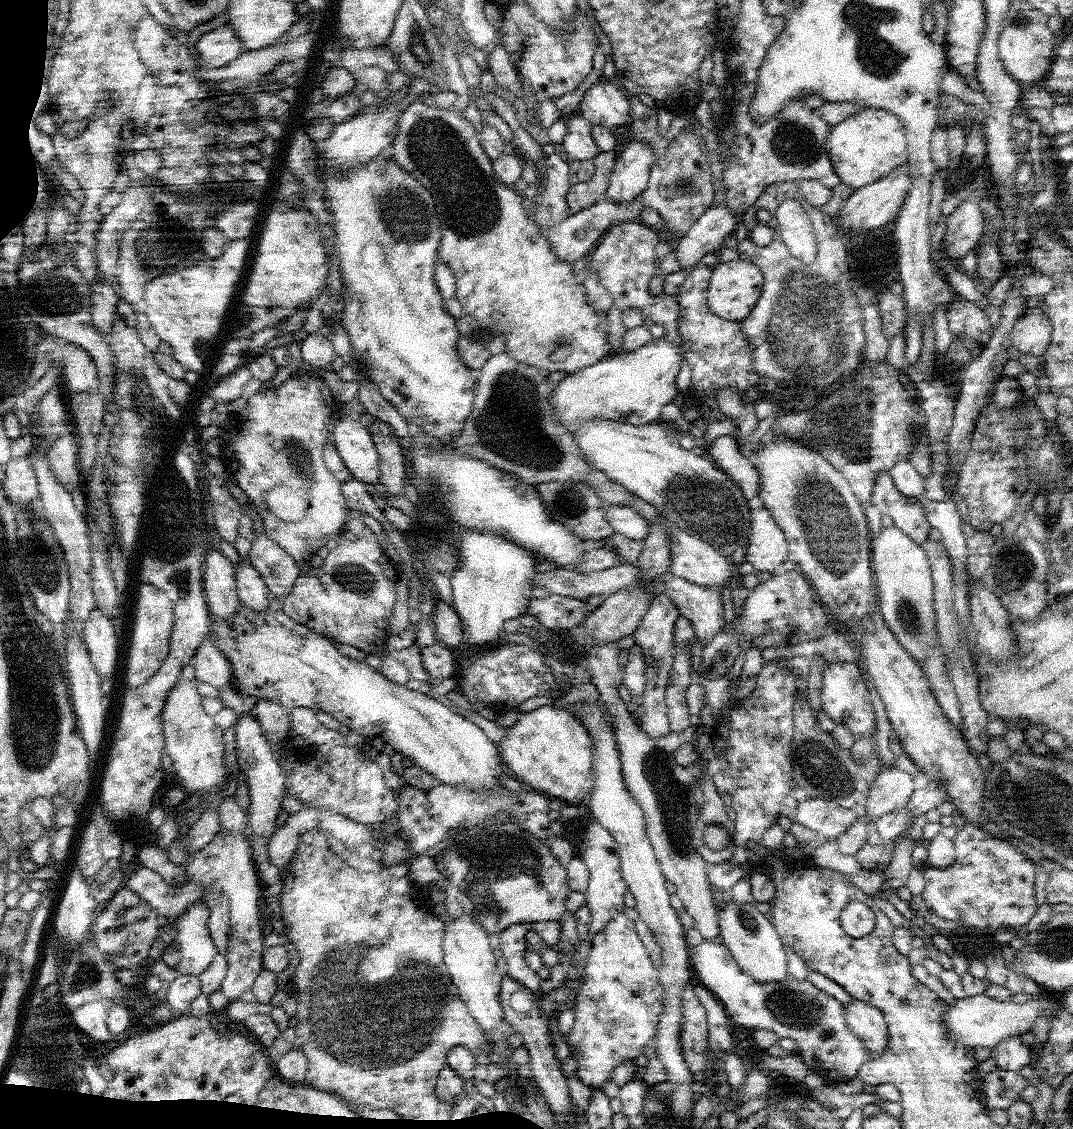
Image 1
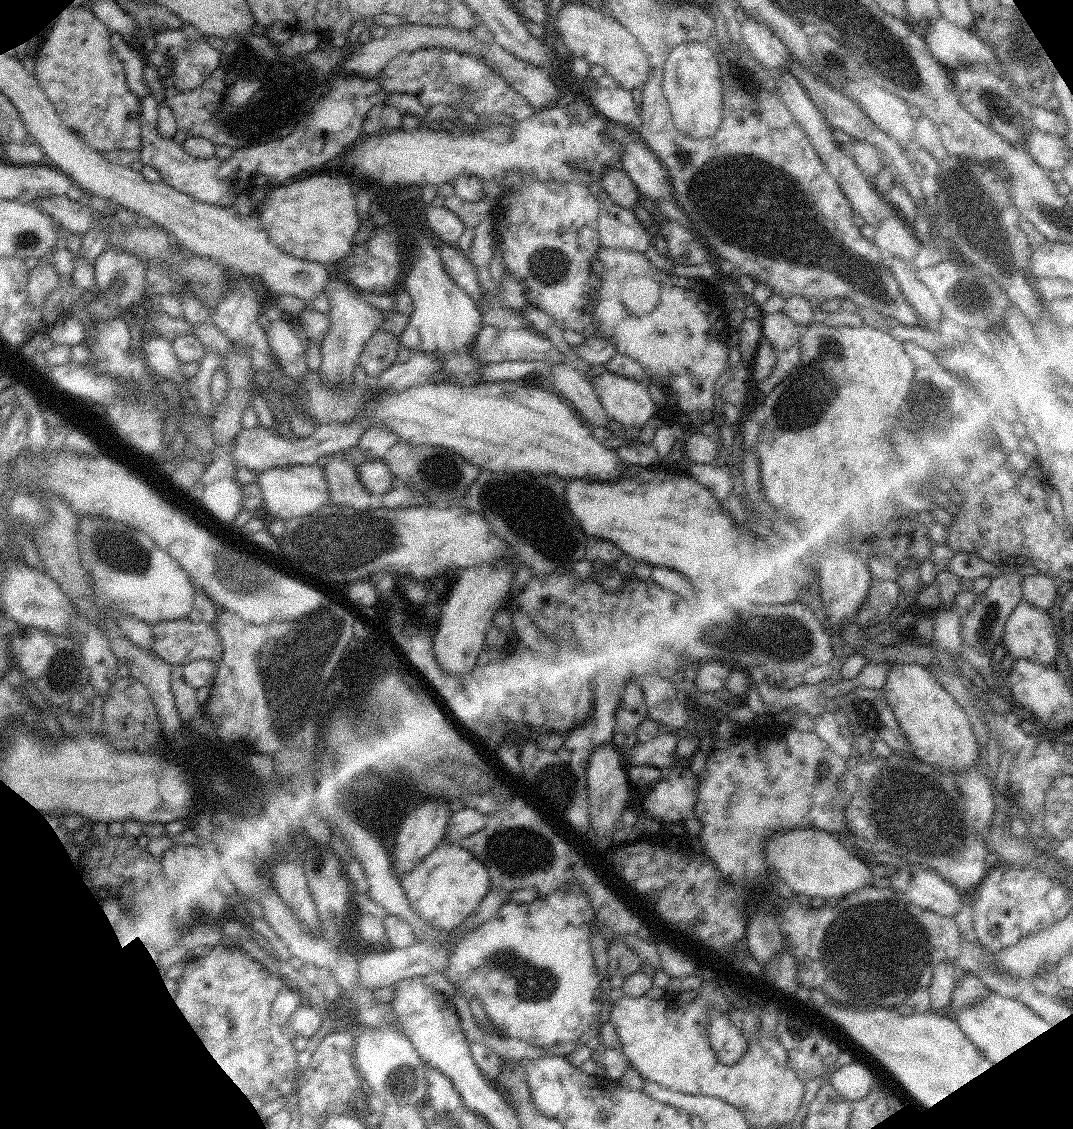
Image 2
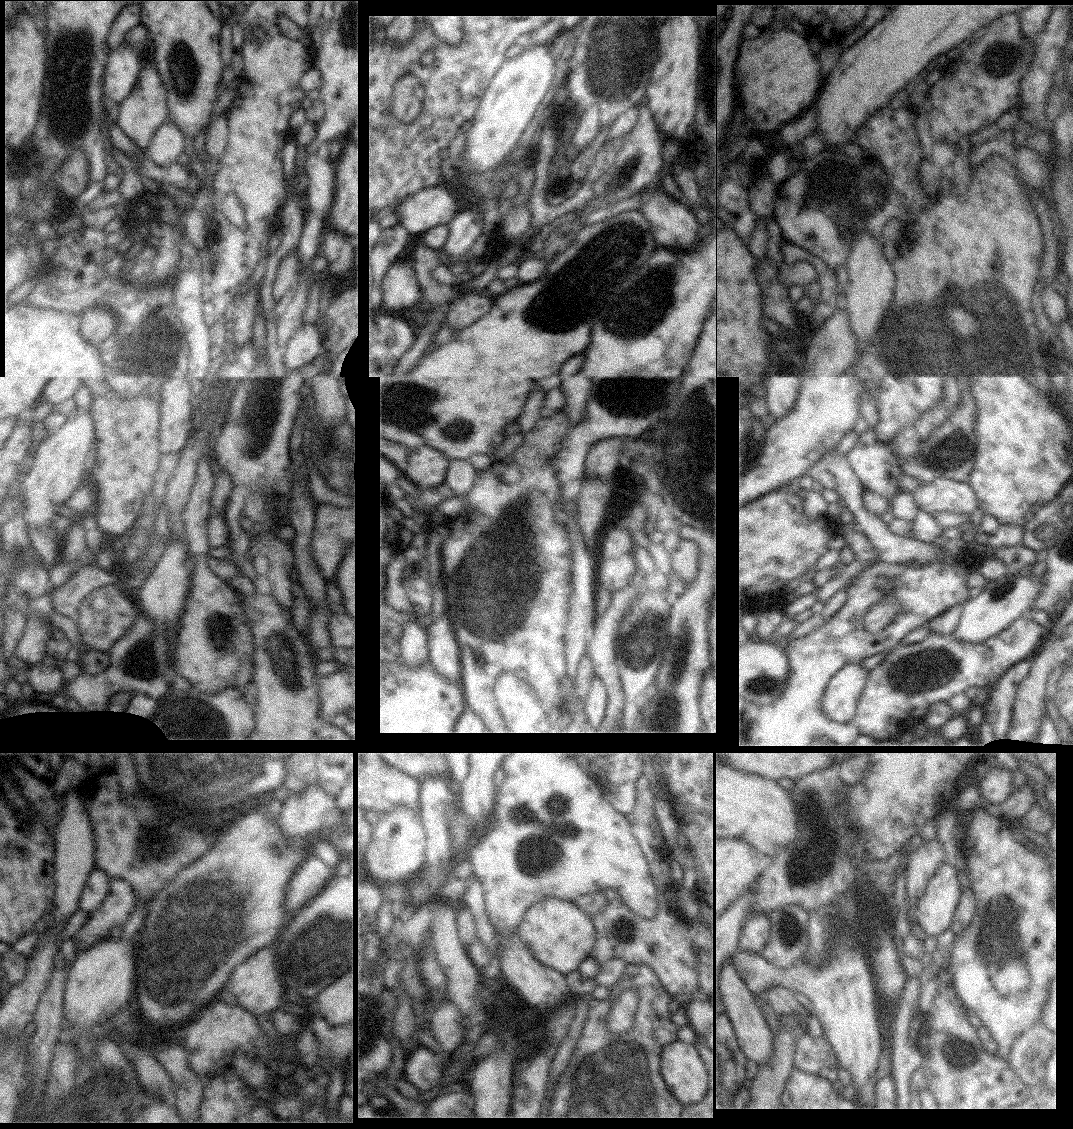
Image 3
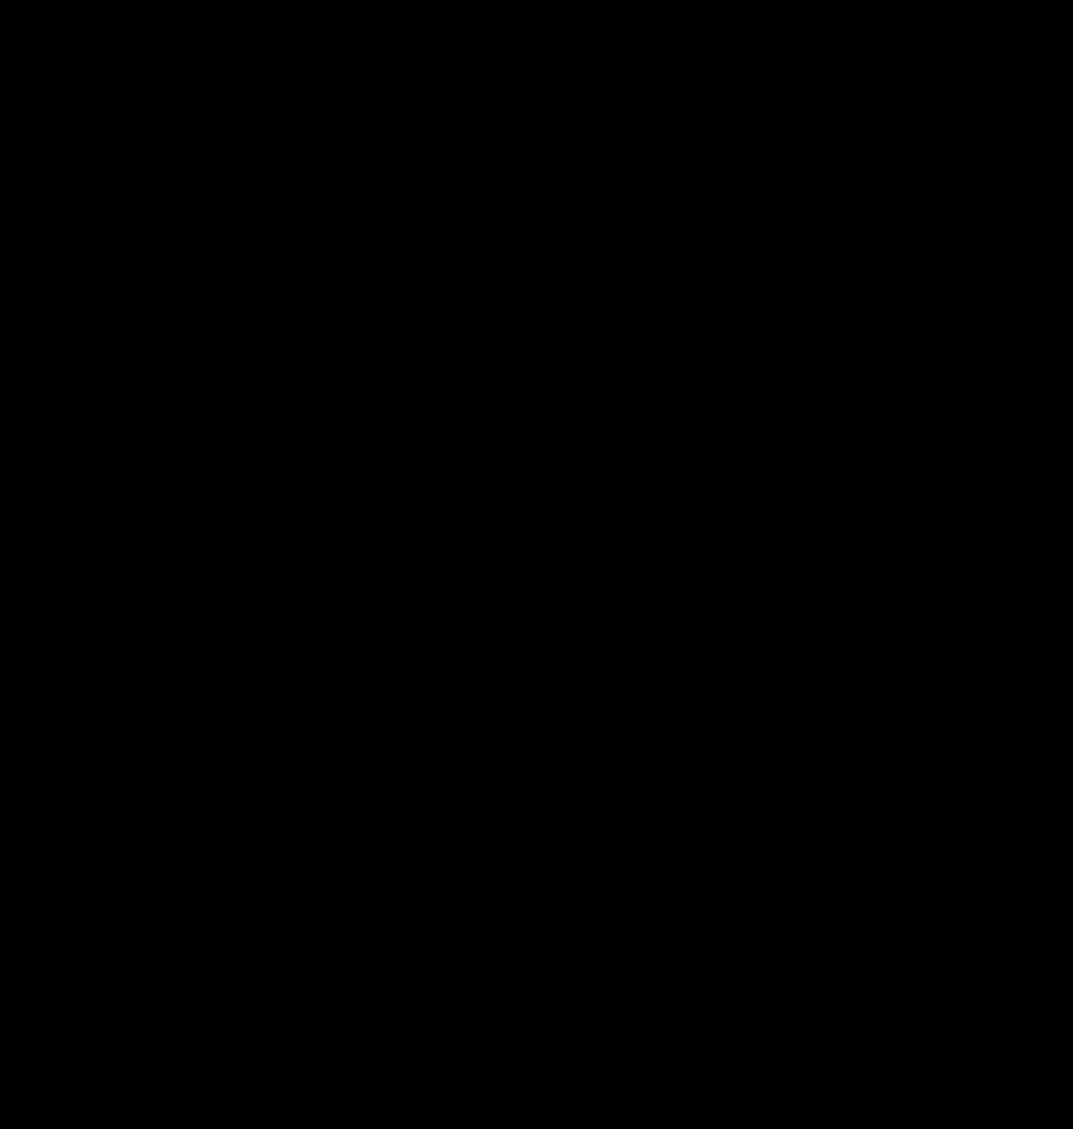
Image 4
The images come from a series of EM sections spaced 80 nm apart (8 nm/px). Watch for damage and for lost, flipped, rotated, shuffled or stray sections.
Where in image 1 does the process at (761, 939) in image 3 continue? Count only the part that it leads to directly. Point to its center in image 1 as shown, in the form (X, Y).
(628, 523)

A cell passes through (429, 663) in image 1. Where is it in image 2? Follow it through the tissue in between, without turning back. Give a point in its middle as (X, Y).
(449, 229)

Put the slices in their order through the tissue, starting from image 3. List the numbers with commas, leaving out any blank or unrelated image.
3, 1, 2

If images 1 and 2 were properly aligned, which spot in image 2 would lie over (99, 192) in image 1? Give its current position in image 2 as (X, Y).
(1026, 408)

